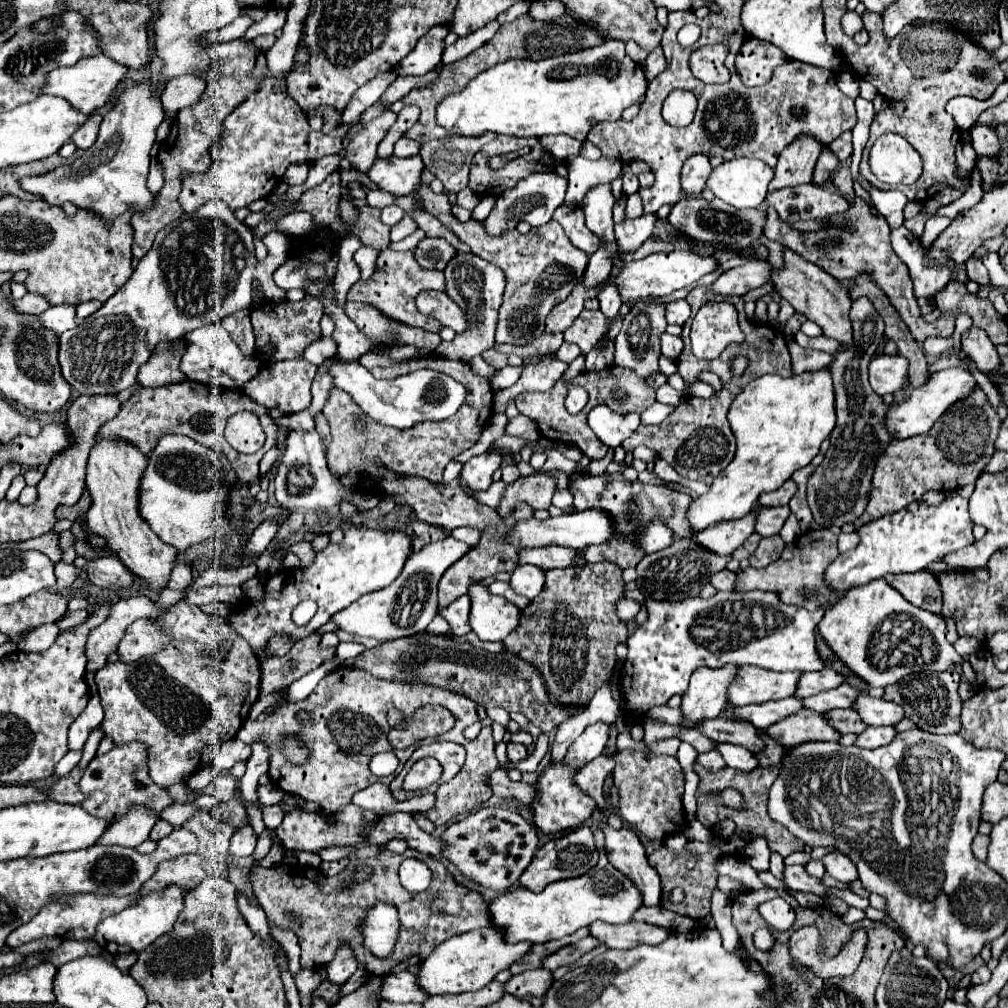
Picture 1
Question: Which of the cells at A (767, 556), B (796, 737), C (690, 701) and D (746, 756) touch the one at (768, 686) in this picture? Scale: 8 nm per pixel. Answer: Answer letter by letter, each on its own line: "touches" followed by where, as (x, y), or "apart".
A: apart
B: apart
C: touches (729, 685)
D: apart

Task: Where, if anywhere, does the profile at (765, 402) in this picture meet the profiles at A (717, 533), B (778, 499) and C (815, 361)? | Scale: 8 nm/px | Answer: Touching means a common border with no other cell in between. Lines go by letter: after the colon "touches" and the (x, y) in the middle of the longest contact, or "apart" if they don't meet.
A: touches (729, 519)
B: touches (773, 490)
C: touches (810, 370)

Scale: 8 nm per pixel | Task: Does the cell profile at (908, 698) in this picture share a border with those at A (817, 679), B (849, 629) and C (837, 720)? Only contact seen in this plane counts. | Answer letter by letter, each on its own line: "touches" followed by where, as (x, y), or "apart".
A: apart
B: touches (901, 678)
C: apart

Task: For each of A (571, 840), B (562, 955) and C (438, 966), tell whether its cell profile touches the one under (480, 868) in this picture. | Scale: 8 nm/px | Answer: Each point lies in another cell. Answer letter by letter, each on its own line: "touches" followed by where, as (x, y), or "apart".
A: touches (528, 865)
B: apart
C: apart

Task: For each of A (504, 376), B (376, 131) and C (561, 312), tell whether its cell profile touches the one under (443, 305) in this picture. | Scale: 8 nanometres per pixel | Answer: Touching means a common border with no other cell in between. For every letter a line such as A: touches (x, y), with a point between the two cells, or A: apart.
A: apart
B: apart
C: apart

